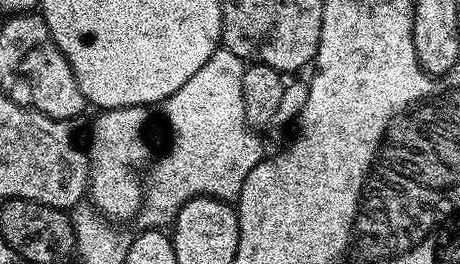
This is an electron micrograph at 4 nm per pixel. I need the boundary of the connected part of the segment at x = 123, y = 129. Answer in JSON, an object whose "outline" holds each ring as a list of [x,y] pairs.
{"outline":[[[107,108],[97,113],[90,128],[88,200],[107,221],[133,221],[142,208],[144,176],[138,171],[142,167],[143,171],[151,159],[150,144],[146,141],[146,127],[150,124],[148,113],[146,108]]]}

